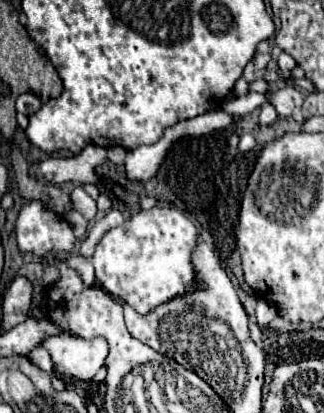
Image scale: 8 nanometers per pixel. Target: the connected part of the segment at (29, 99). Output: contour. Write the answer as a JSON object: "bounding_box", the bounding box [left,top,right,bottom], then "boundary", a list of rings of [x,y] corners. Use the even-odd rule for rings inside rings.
{"bounding_box":[17,94,41,116],"boundary":[[[21,94],[21,96],[17,98],[17,110],[19,110],[21,114],[33,116],[39,108],[41,108],[41,100],[39,100],[35,94]]]}

